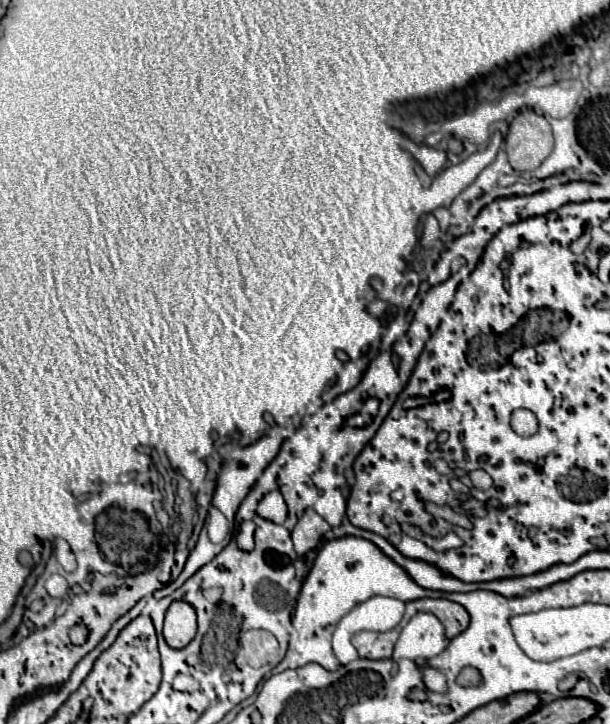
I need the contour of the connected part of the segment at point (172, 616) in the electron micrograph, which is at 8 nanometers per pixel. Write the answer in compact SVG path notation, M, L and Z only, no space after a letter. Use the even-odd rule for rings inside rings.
M177 600L169 606L165 614L165 626L163 626L163 636L169 646L181 648L187 646L197 632L197 614L191 604Z

